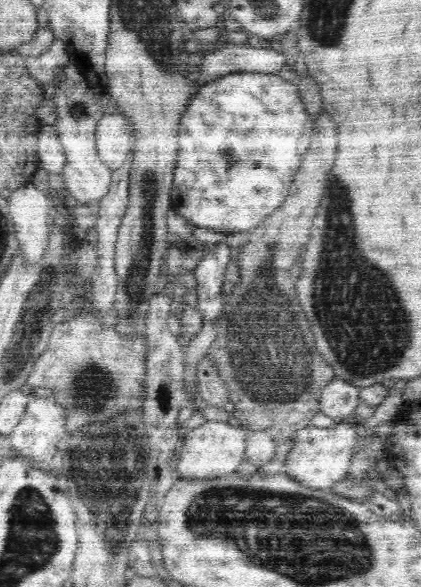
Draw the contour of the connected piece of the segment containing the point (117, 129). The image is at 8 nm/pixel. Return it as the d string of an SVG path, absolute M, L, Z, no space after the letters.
M107 110L95 132L95 145L101 161L112 171L130 160L132 135L129 119L120 112Z

